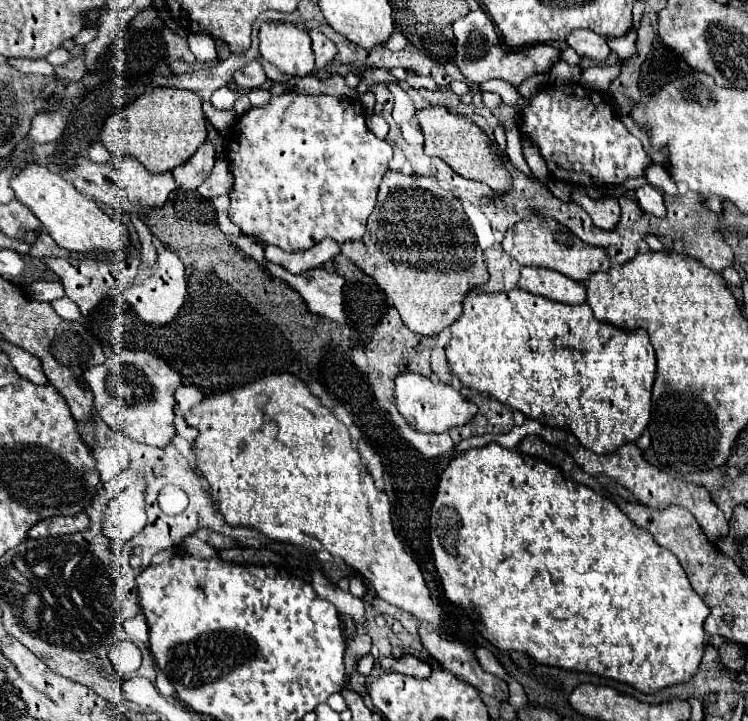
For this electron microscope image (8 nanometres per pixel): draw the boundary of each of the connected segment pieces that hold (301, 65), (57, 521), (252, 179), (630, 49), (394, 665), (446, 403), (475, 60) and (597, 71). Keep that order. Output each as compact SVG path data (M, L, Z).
M263 22L259 30L259 52L289 76L309 76L315 70L311 38L295 24Z
M79 512L77 516L53 516L49 520L37 522L29 530L29 538L43 538L43 536L59 536L59 534L71 534L81 532L89 528L89 518L85 512Z
M285 92L281 96L271 96L271 100L261 106L261 108L251 108L247 114L243 114L229 130L227 138L227 160L233 172L233 190L229 194L231 204L229 204L229 218L233 224L237 224L241 228L241 232L245 236L255 238L261 244L273 244L279 246L285 252L297 252L297 250L309 250L313 248L317 242L321 242L323 238L333 238L337 244L343 244L345 240L361 240L363 234L367 232L367 218L373 212L373 206L377 202L377 188L387 172L389 160L393 158L393 150L391 146L377 138L365 124L365 114L363 114L363 106L359 102L347 102L335 96L307 96L307 94L299 94L299 92Z
M629 30L625 36L607 39L607 44L611 46L613 52L619 54L619 58L627 58L635 52L635 40L637 40L637 32Z
M401 656L401 658L383 658L379 660L383 670L395 670L407 676L415 676L415 678L429 678L431 676L431 666L415 656Z
M403 372L395 378L395 406L413 430L425 434L439 434L455 426L465 426L477 414L477 406L465 400L453 386L445 386L413 372Z
M483 10L469 12L465 18L455 20L453 34L455 34L453 64L461 70L461 74L469 82L475 82L475 84L479 84L483 80L491 80L491 78L501 78L513 86L519 86L525 78L533 76L535 72L551 70L551 62L555 62L559 56L559 50L553 46L547 46L547 44L533 44L533 46L509 50L507 46L503 46L499 42L495 26Z
M619 64L615 66L593 66L593 68L587 68L581 76L581 84L585 88L591 88L591 90L597 90L597 92L607 92L609 90L609 84L619 76Z

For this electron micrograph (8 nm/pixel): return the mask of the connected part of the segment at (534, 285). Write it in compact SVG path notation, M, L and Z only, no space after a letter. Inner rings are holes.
M521 268L517 288L545 296L561 304L583 304L587 298L583 282L573 282L571 278L565 278L563 274L545 268Z

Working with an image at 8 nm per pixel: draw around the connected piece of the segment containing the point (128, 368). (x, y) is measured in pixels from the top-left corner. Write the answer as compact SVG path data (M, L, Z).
M121 348L115 350L115 356L107 358L101 366L89 368L83 376L93 390L97 416L101 416L113 430L149 446L167 446L171 442L175 436L173 394L181 378L157 354Z

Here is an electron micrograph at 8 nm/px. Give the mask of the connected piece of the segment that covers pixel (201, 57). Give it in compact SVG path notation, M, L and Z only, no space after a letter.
M189 34L189 46L199 62L211 62L211 50L215 50L213 38L205 34Z

